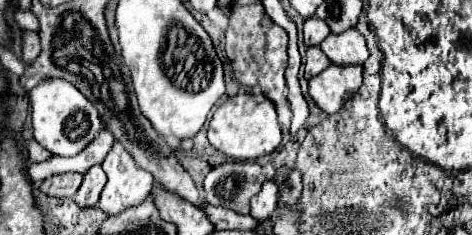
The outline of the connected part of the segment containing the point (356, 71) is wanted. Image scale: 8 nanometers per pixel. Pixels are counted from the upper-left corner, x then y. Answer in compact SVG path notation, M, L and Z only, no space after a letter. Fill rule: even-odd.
M334 66L308 80L310 98L326 112L334 114L350 100L362 84L362 66Z

